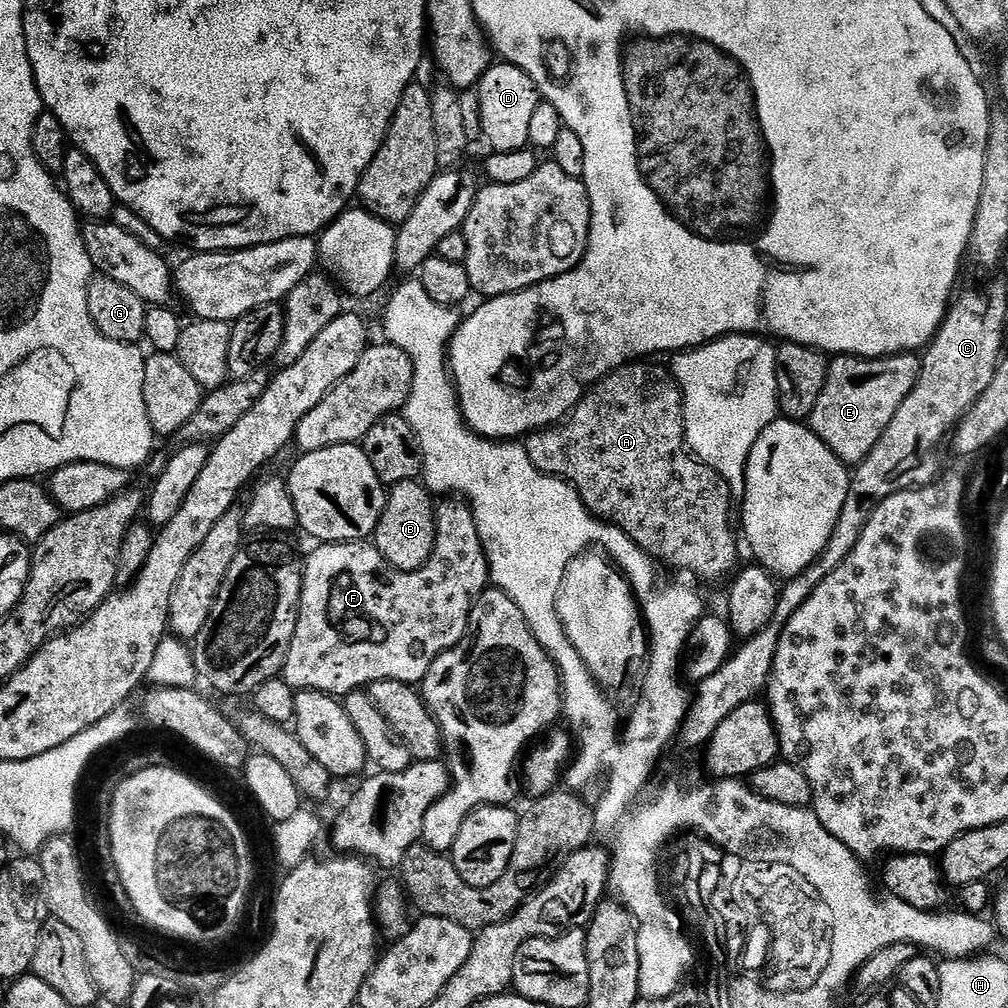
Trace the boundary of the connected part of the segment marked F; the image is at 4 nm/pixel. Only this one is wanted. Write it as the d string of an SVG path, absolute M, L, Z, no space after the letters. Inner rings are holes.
M444 498L435 505L436 510L436 545L430 558L417 572L400 572L397 568L384 561L384 555L371 543L353 542L351 544L325 544L316 546L309 556L303 561L304 581L300 591L300 611L296 613L296 629L294 638L290 642L290 650L286 654L282 679L296 692L321 692L327 696L343 698L351 692L367 689L369 684L378 682L382 678L394 678L394 682L406 682L416 686L424 681L430 666L446 650L450 650L466 634L466 626L470 618L470 610L474 602L489 587L488 559L478 538L478 528L474 522L472 508L460 498Z

